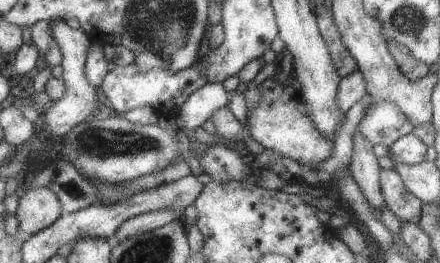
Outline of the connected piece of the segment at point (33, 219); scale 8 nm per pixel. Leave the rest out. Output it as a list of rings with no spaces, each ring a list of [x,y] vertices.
[[[48,187],[27,191],[17,209],[22,230],[32,236],[55,225],[64,215],[60,197]]]

